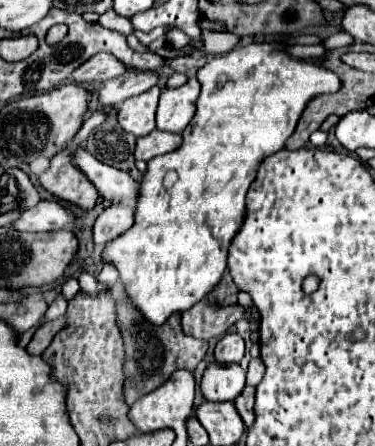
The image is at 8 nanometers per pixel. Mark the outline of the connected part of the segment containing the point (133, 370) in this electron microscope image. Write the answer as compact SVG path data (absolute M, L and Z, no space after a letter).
M127 297L117 301L115 313L117 313L117 321L119 321L117 327L125 341L123 395L125 395L127 405L133 405L139 397L143 397L145 393L163 385L167 381L167 377L171 377L173 371L177 371L177 369L193 371L207 353L207 341L195 339L195 337L189 337L187 333L183 333L179 313L173 313L163 325L153 325L139 313L139 309L135 305L131 305L131 301Z

